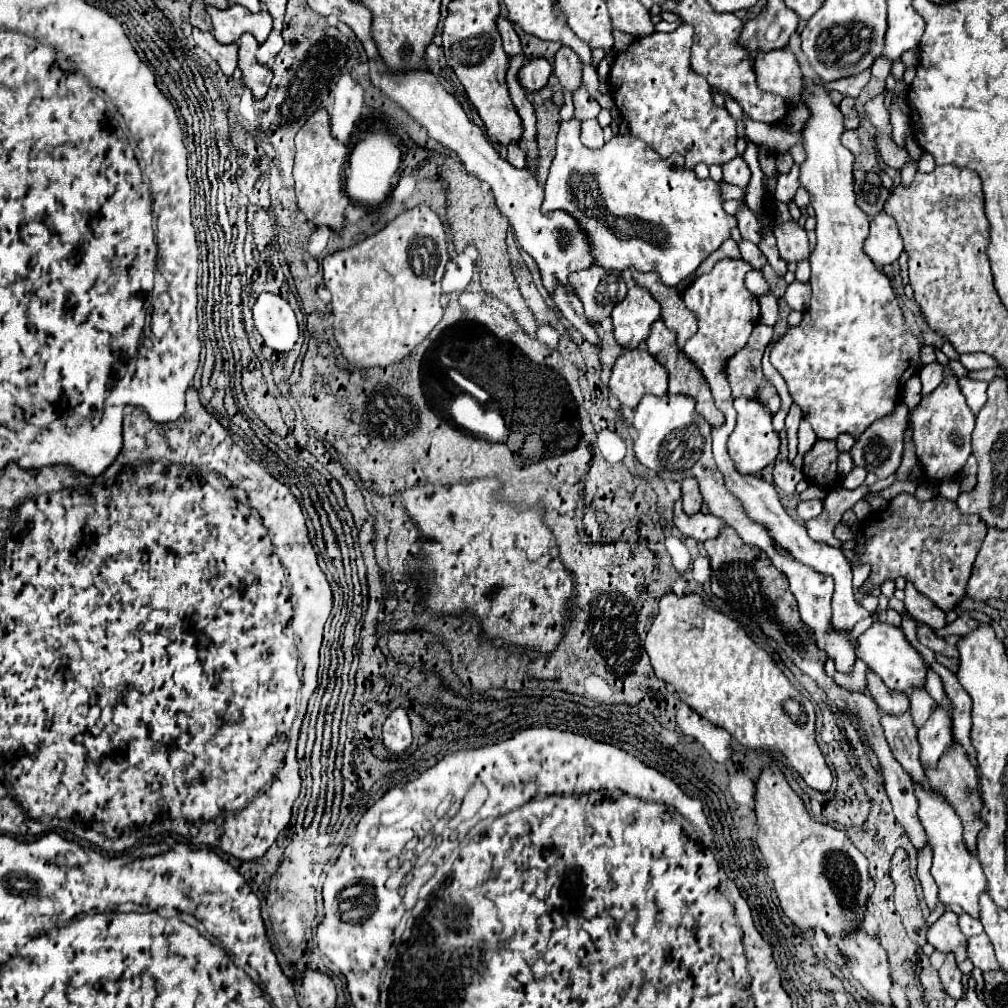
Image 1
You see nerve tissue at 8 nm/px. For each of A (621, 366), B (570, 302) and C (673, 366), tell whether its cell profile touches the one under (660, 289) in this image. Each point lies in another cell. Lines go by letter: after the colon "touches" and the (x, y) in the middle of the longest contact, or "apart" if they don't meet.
A: apart
B: apart
C: touches (672, 331)

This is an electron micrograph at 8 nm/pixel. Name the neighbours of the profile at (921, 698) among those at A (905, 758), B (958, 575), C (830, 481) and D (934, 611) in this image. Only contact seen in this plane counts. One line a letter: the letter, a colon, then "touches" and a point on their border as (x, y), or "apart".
A: touches (912, 720)
B: apart
C: apart
D: apart

